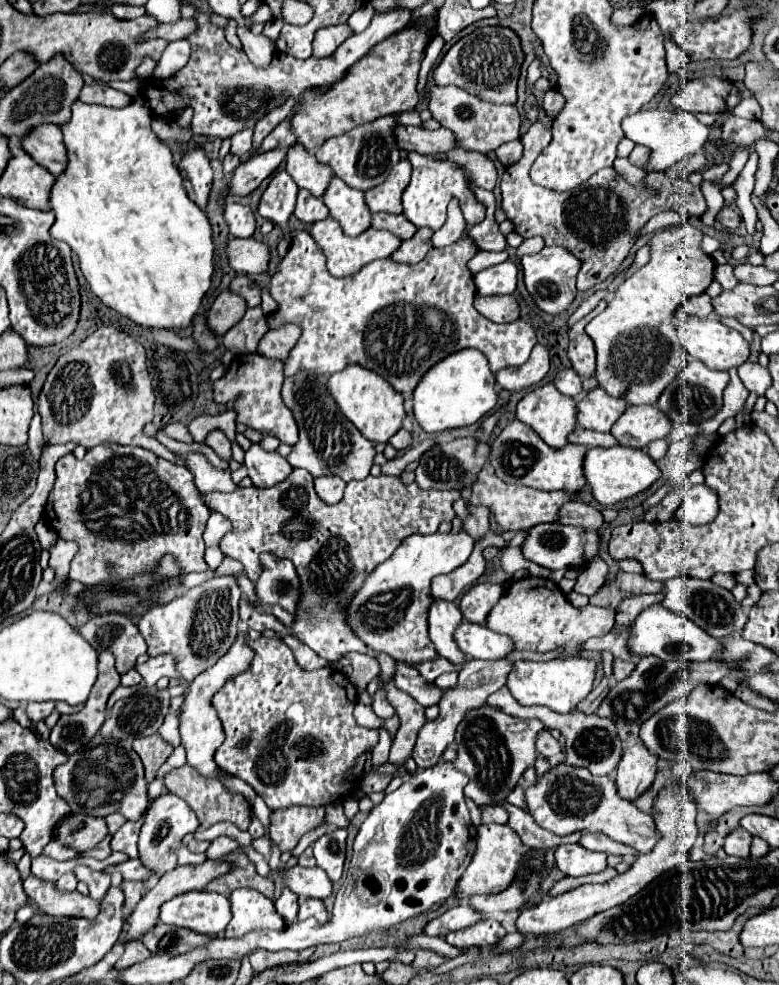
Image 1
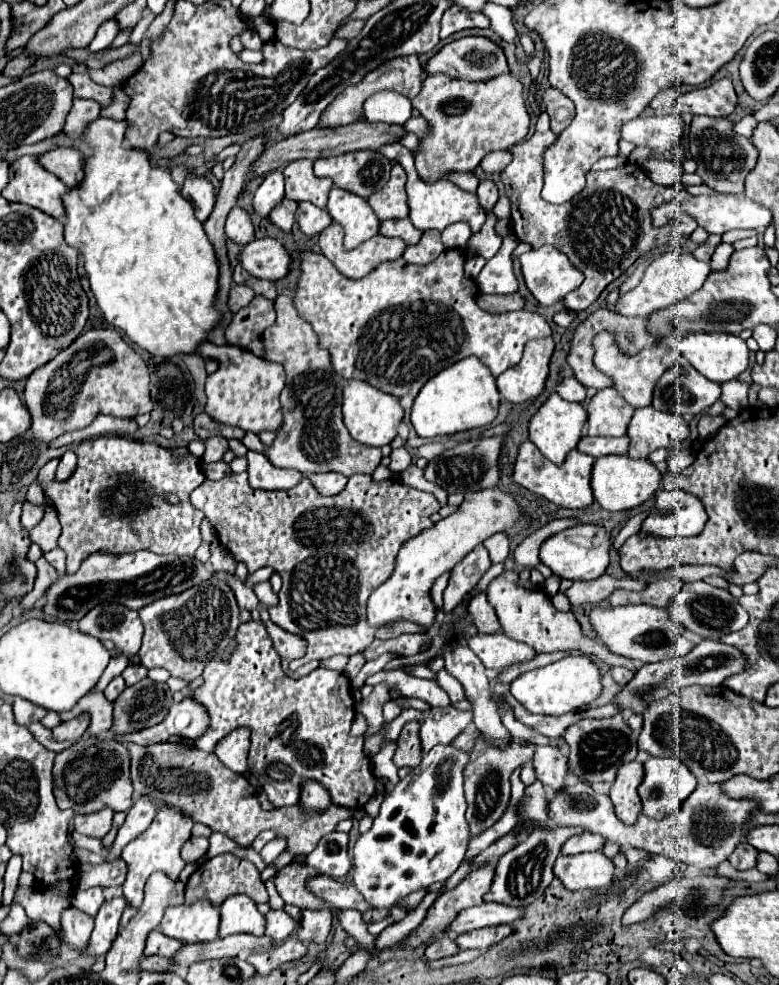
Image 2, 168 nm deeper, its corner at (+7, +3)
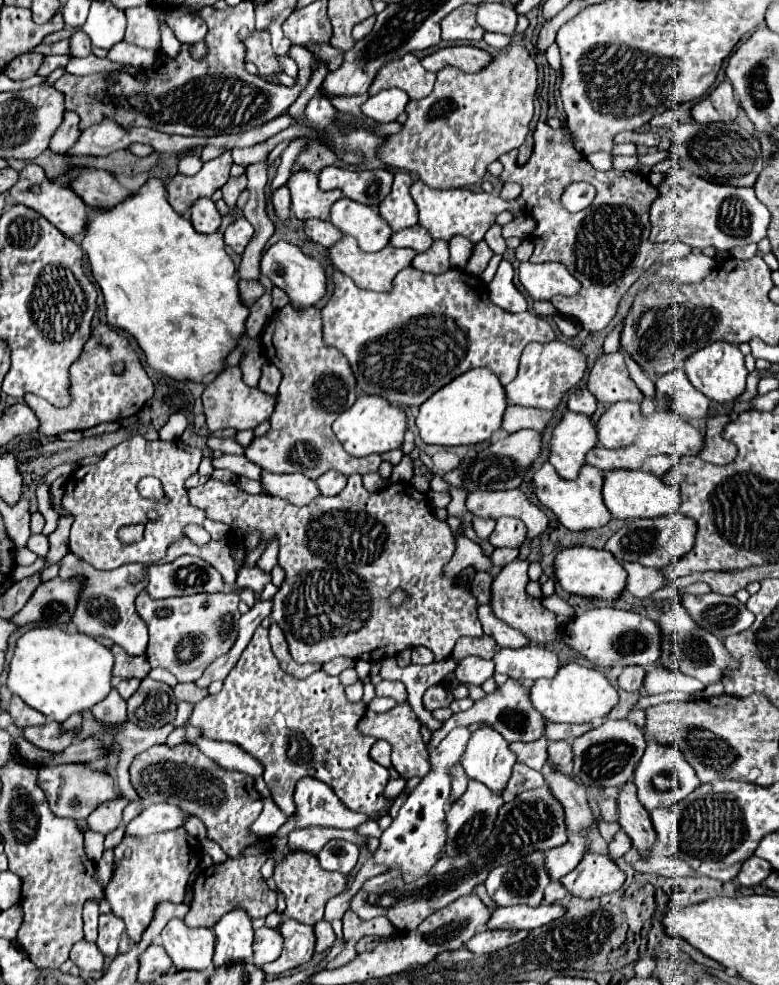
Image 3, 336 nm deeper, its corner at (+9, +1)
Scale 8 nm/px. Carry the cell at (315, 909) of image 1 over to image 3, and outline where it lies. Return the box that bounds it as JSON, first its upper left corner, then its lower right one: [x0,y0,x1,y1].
[314,921,336,953]

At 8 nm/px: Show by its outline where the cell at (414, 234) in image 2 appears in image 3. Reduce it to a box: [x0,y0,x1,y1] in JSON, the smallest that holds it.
[390,225,432,253]

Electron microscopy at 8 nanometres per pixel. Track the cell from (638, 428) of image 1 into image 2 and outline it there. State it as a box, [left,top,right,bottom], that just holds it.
[628,407,690,459]

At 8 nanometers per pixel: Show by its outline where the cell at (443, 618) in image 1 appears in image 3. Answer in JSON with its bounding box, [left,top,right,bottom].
[462,725,516,791]

